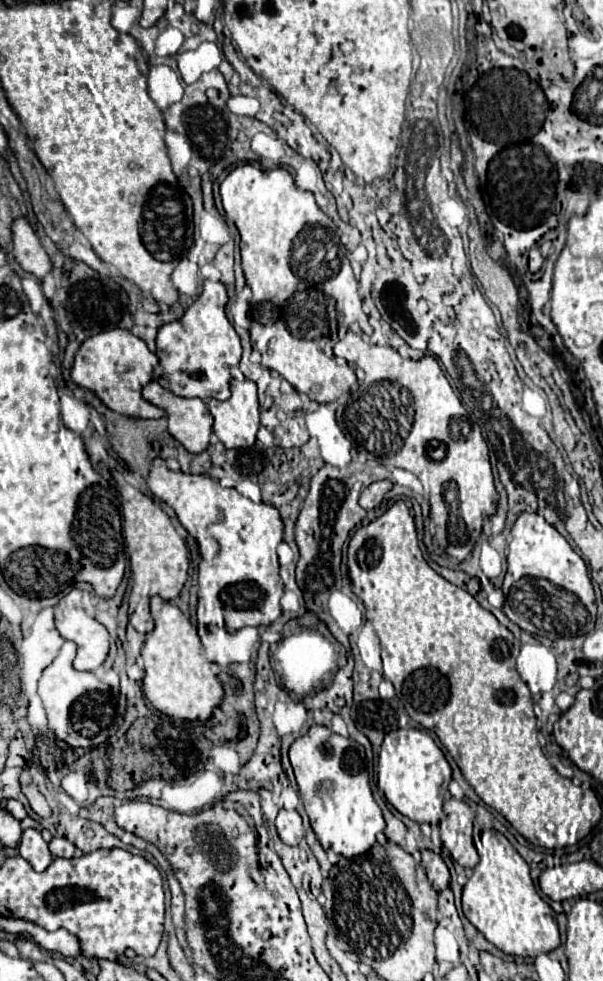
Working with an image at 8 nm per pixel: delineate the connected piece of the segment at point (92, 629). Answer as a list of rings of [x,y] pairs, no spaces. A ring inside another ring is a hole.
[[[73,588],[55,606],[55,626],[65,640],[77,644],[75,670],[93,672],[103,664],[109,652],[109,632],[107,628],[91,618],[81,606],[81,590]]]

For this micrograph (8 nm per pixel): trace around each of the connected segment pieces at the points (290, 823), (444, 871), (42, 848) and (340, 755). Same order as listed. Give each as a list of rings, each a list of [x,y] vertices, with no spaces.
[[[281,810],[275,824],[277,824],[279,838],[289,846],[297,846],[305,836],[301,826],[301,816],[297,810]]]
[[[421,850],[421,866],[427,872],[429,882],[439,892],[449,886],[449,868],[445,866],[443,858],[431,850]]]
[[[27,828],[23,830],[23,836],[21,836],[21,842],[19,842],[19,854],[37,870],[37,872],[43,872],[53,856],[47,848],[47,842],[41,838],[41,832],[37,832],[35,828]]]
[[[311,726],[307,734],[291,744],[289,758],[305,812],[323,850],[333,850],[345,858],[365,854],[375,844],[375,836],[385,830],[385,820],[371,794],[363,746],[351,738],[333,734],[325,726]]]

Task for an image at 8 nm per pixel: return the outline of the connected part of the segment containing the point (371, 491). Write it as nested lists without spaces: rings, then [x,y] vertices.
[[[381,480],[381,482],[373,482],[373,484],[369,484],[363,492],[361,492],[361,500],[359,500],[359,504],[365,508],[365,510],[373,510],[375,506],[379,506],[381,504],[381,500],[383,500],[383,496],[391,490],[391,482],[389,480]]]

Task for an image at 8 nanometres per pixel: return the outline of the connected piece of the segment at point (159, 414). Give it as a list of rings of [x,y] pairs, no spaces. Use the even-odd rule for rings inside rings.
[[[113,328],[107,332],[99,332],[81,344],[74,357],[71,378],[77,386],[95,392],[101,402],[113,412],[135,418],[163,418],[165,410],[147,402],[141,396],[143,386],[149,384],[153,378],[155,360],[157,356],[147,348],[141,338],[133,336],[129,330]]]

